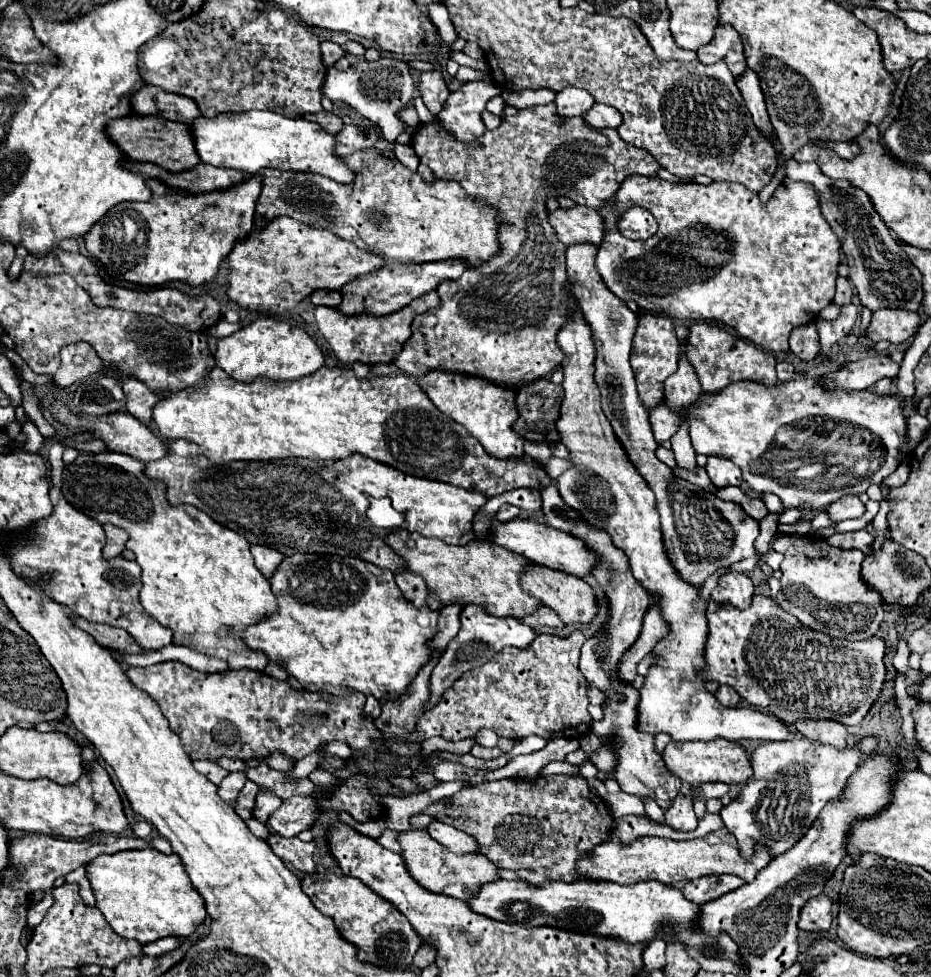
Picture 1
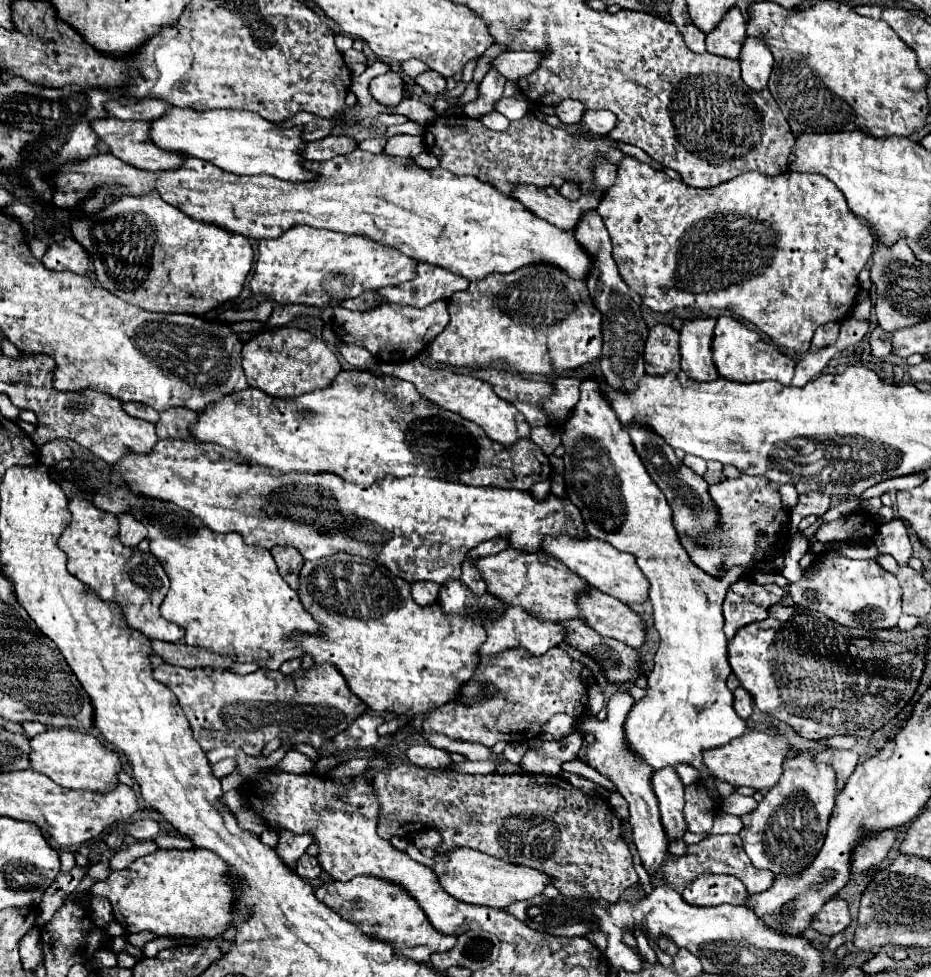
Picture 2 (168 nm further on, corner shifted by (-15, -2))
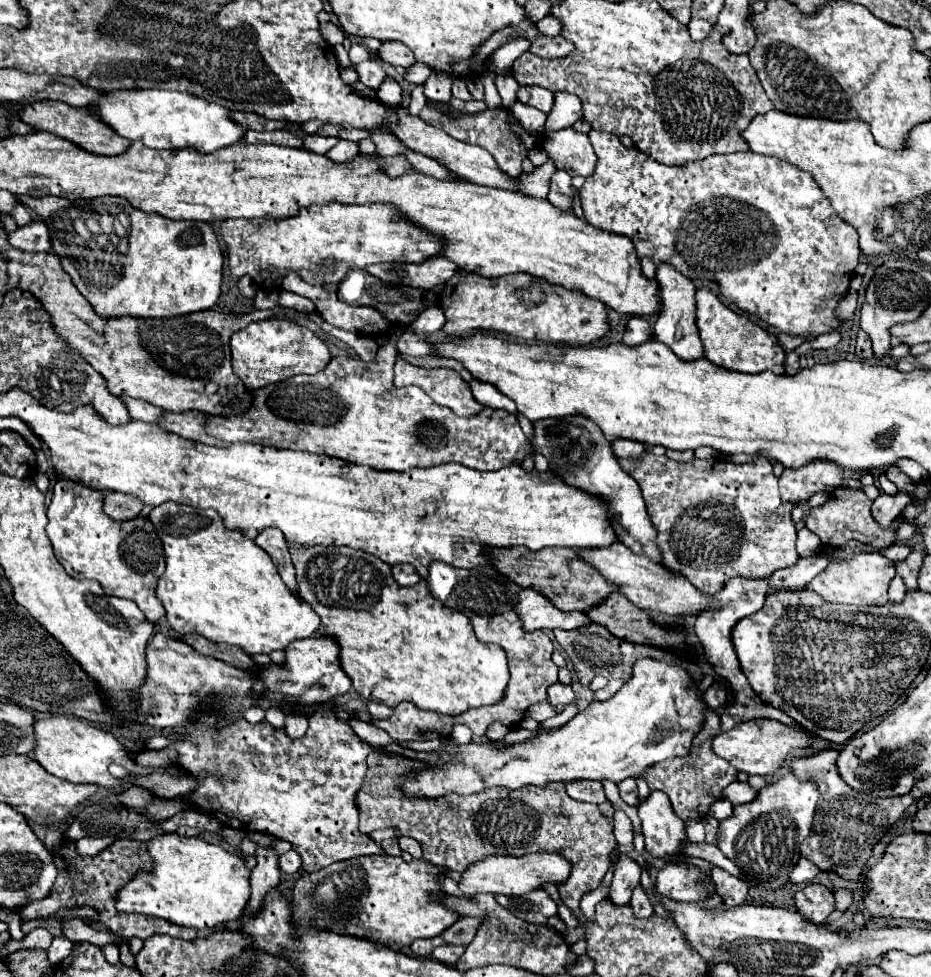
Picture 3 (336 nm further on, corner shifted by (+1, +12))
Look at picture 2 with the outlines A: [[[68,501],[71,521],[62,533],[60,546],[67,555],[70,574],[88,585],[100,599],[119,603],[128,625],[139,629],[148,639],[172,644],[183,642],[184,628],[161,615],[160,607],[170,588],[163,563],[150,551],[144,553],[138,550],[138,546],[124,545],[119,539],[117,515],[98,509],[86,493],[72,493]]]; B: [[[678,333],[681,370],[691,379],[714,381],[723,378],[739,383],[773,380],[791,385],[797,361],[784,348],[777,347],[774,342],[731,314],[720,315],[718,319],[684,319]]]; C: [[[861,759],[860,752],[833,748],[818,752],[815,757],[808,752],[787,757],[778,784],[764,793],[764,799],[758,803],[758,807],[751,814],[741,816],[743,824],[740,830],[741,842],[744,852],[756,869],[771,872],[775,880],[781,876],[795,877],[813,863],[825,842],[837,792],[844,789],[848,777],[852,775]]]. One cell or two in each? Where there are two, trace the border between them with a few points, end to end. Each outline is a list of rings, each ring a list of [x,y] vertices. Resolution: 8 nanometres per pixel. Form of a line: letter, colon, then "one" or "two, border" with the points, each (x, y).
A: one
B: two, border (717, 319), (712, 333), (711, 353), (719, 377)
C: two, border (814, 757), (815, 761), (828, 763), (832, 767), (835, 775), (835, 789), (837, 791)

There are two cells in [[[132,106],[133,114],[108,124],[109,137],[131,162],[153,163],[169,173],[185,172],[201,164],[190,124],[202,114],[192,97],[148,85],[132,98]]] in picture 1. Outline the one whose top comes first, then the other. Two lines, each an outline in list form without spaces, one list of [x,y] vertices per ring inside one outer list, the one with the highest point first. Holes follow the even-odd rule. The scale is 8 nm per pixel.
[[[154,85],[141,88],[132,98],[132,106],[137,115],[154,115],[180,123],[191,124],[202,116],[192,97],[177,95]]]
[[[133,114],[111,121],[108,135],[131,162],[153,163],[169,173],[185,172],[201,164],[190,124],[168,121],[154,115]]]

